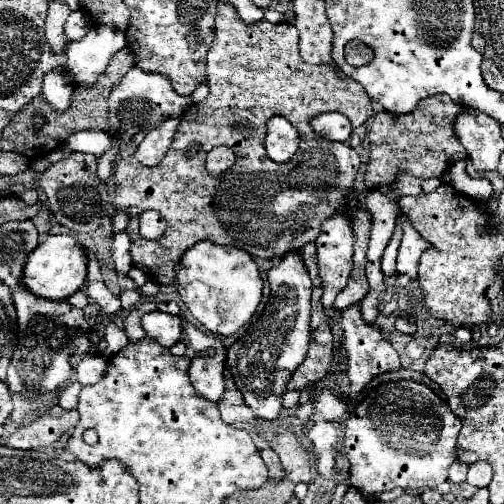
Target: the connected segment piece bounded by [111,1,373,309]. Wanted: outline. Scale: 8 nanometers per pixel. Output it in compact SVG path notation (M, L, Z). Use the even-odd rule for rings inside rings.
M219 1L217 3L217 15L215 15L215 39L213 39L213 43L211 43L211 49L209 49L209 53L207 53L207 87L209 87L209 97L203 101L203 103L193 103L185 113L183 113L183 117L181 117L181 121L179 121L179 127L177 127L177 131L175 131L175 137L173 137L173 143L171 143L171 147L169 147L169 151L167 151L167 155L165 155L165 159L159 163L159 165L155 165L155 167L143 167L139 161L135 161L135 157L125 157L125 159L119 159L117 163L115 163L115 171L113 171L113 179L115 179L115 209L123 209L123 211L119 211L115 217L113 217L113 223L111 223L111 237L113 235L117 235L117 233L121 233L123 229L125 229L125 225L127 225L127 229L125 229L125 233L129 235L129 239L131 239L131 257L133 257L133 265L135 267L139 267L139 269L143 269L143 271L147 271L157 283L161 283L161 285L171 285L173 283L173 277L175 277L175 265L179 263L179 259L181 259L181 255L185 255L185 251L189 249L189 247L193 247L197 241L203 241L203 239L207 239L207 241L213 241L213 243L219 243L219 245L233 245L233 247L239 247L239 249L243 249L245 253L249 253L251 257L261 257L261 259L281 259L285 253L289 253L289 251L299 251L305 243L305 247L301 249L301 257L303 257L303 261L305 261L305 265L307 265L307 271L309 273L317 273L319 271L319 265L317 265L317 247L315 247L315 243L309 243L309 241L315 241L317 239L317 235L319 235L319 231L321 231L321 223L325 221L325 219L329 219L331 215L335 215L335 213L349 213L351 215L351 225L353 225L353 231L355 231L355 255L353 255L353 271L351 271L351 275L349 275L349 281L347 281L347 285L345 285L345 289L337 295L337 299L335 299L335 309L345 309L347 305L351 305L351 303L359 303L361 299L368 293L364 292L364 267L365 267L365 255L367 255L367 243L369 243L369 231L371 231L371 221L373 221L373 217L371 217L371 213L367 211L367 209L363 209L361 207L361 203L357 203L357 205L353 205L351 207L351 203L349 203L349 197L351 197L351 193L355 191L355 175L357 175L357 171L359 171L359 165L361 165L361 161L359 161L359 155L351 149L351 147L347 147L347 145L343 145L343 143L331 143L331 141L327 141L327 139L321 139L321 137L317 137L309 127L309 119L313 117L313 115L319 115L319 113L325 112L339 112L343 113L343 115L347 115L349 117L349 121L353 123L353 127L359 127L359 125L363 125L363 123L367 123L367 119L373 115L373 110L371 106L371 99L369 99L369 95L365 93L365 89L361 87L361 83L357 83L353 77L347 77L341 69L339 69L339 65L333 65L333 63L323 63L323 65L309 65L309 63L305 63L301 57L299 57L299 51L297 51L297 27L295 25L291 25L291 23L277 23L277 25L273 25L273 23L269 23L269 21L257 21L257 23L245 23L243 19L239 19L239 13L237 13L237 9L231 5L231 3L223 3L223 1ZM271 115L283 115L287 121L291 121L293 125L295 125L295 129L299 131L299 135L301 135L301 143L299 143L299 151L295 153L295 157L291 159L291 161L287 161L287 163L275 163L273 159L269 159L267 157L267 151L265 151L265 131L267 131L267 127L265 127L265 123L267 123L267 119L271 117ZM189 143L201 143L201 151L195 155L195 157L185 157L185 149L189 147ZM215 147L229 147L229 149L233 149L233 153L235 153L235 165L229 169L229 171L225 171L225 175L211 175L209 171L207 171L207 167L205 167L205 155L207 155L207 151L211 151L211 149L215 149ZM145 209L155 209L155 211L159 211L161 215L163 215L163 219L167 221L167 229L165 229L165 233L159 237L159 239L155 239L155 241L149 241L149 239L143 239L141 235L139 235L139 229L137 229L137 219L139 219L139 215L145 211Z

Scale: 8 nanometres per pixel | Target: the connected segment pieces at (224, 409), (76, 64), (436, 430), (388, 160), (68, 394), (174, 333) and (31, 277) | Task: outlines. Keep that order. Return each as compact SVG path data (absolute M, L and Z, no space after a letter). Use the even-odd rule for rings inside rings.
M226 367L225 374L225 395L223 399L217 403L219 405L219 411L221 411L221 417L225 423L237 423L237 421L251 421L253 415L251 411L245 407L245 401L243 401L243 395L239 393L239 389L235 387L233 383L233 377Z
M99 25L89 29L89 33L81 41L69 45L67 51L69 75L73 83L79 87L97 83L109 59L125 45L125 33L113 25Z
M399 379L371 389L345 419L345 457L351 463L351 485L359 493L379 495L401 487L437 489L447 481L447 469L457 459L461 419L427 385Z
M433 95L423 99L415 111L407 115L389 115L385 111L373 115L367 125L367 139L371 145L369 165L365 171L367 189L377 189L383 183L393 183L401 167L405 167L411 175L425 179L441 177L451 167L451 161L467 159L469 155L453 135L453 117L459 111L461 105L453 103L447 95Z
M73 383L69 387L65 387L61 391L61 397L59 397L59 405L61 409L65 411L71 411L71 409L77 409L77 403L79 403L79 391L81 391L81 383Z
M153 311L153 313L143 315L141 325L143 325L147 337L151 337L153 341L157 341L163 347L171 347L173 343L177 343L183 333L181 317L169 315L163 311Z
M49 235L39 247L35 247L27 263L23 267L21 285L31 291L33 295L39 295L41 299L49 301L65 301L69 295L79 291L87 279L87 259L83 247L75 241L73 235Z

